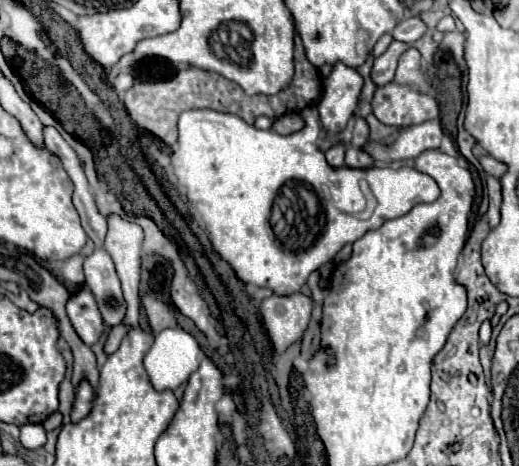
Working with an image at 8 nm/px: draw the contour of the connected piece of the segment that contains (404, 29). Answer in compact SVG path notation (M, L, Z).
M411 18L411 20L403 20L393 32L393 40L405 42L405 44L413 44L417 38L421 38L421 34L425 34L427 26L423 24L421 18Z

